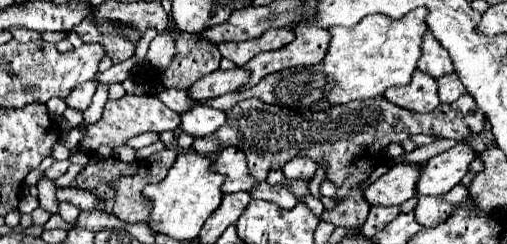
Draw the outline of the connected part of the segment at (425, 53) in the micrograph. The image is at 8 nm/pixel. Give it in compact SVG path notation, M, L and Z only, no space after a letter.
M425 33L425 37L423 37L421 57L417 61L417 67L435 79L453 71L453 61L451 61L447 49L431 33Z

